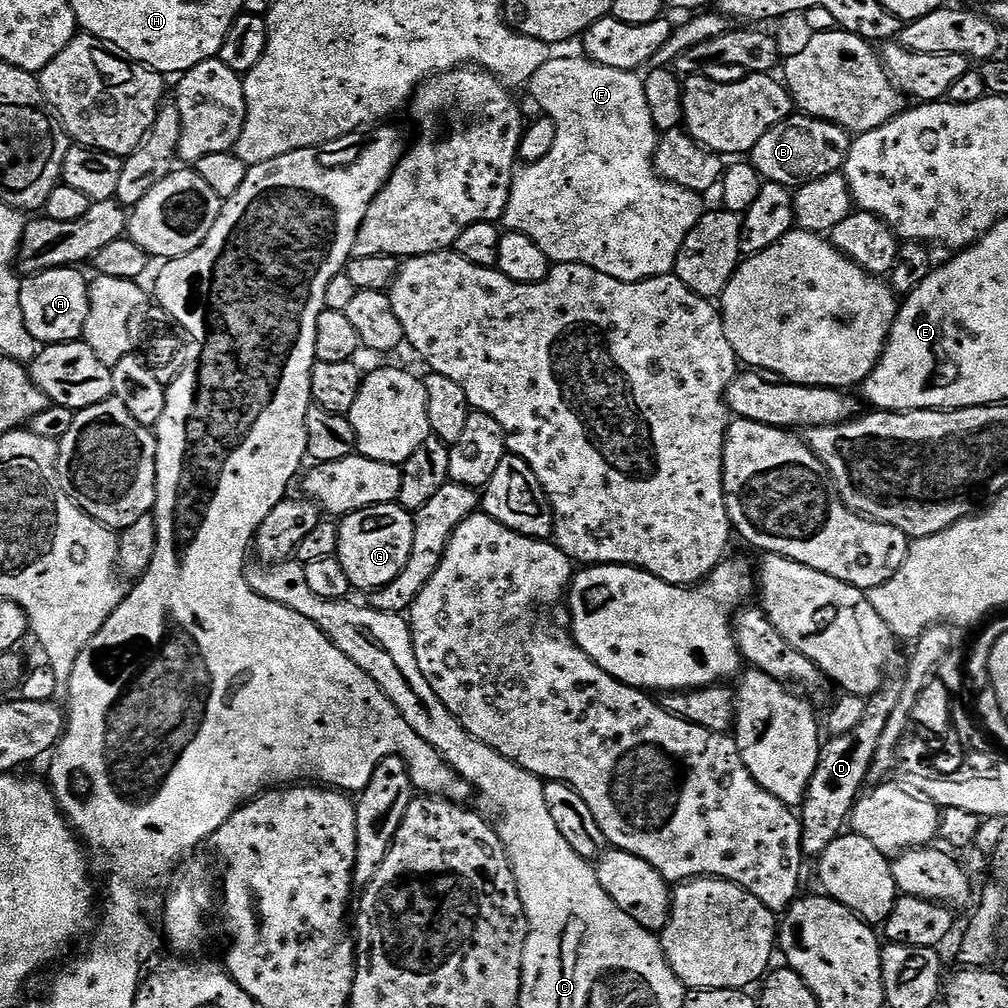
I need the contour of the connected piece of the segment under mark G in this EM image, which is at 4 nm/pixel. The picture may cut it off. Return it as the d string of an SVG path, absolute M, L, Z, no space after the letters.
M399 503L370 506L343 517L338 524L338 550L334 559L346 570L353 589L375 590L394 582L410 558L416 521Z

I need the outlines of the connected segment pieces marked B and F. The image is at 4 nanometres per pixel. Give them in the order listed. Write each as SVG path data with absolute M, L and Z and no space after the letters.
M793 114L758 138L750 153L750 163L767 183L795 189L798 182L826 178L831 172L840 172L848 161L852 142L853 137L842 126L812 116Z
M580 54L553 55L526 88L532 91L537 106L544 111L541 113L556 123L556 137L550 154L533 164L524 164L513 175L503 227L526 234L548 255L549 261L558 264L585 264L595 272L631 284L669 275L676 267L686 234L698 226L706 205L700 201L701 193L663 180L656 172L658 129L646 98L645 77L596 64Z

